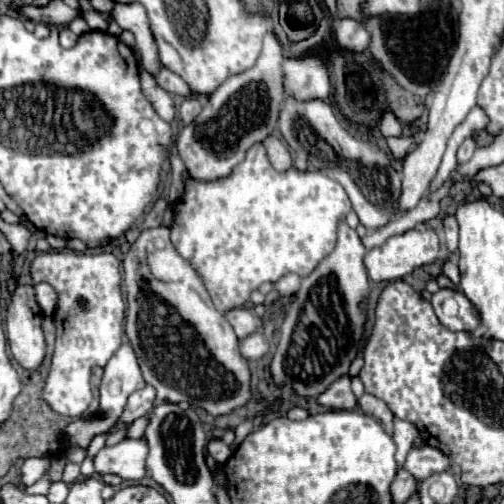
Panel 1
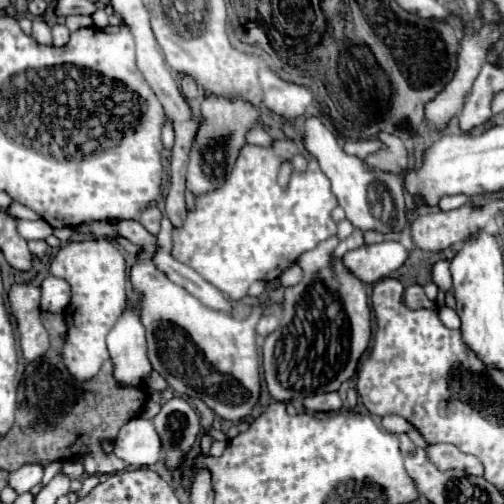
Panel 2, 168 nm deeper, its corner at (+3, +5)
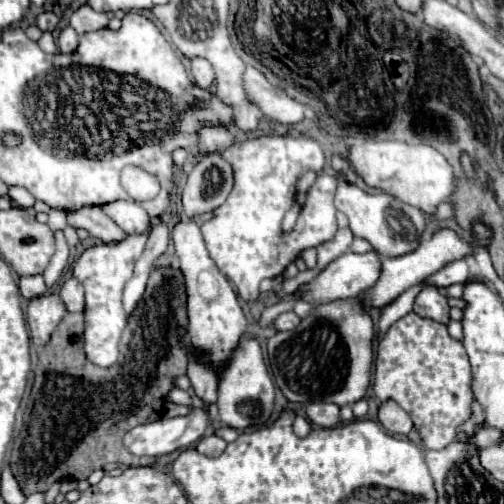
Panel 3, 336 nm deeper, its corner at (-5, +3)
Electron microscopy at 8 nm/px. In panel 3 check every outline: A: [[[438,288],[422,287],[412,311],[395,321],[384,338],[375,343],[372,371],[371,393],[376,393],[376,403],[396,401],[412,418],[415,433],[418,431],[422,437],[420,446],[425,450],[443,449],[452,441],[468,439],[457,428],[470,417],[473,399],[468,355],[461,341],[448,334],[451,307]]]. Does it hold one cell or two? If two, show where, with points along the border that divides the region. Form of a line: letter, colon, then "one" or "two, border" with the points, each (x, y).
A: two, border (411, 311), (420, 316), (443, 323), (446, 326)

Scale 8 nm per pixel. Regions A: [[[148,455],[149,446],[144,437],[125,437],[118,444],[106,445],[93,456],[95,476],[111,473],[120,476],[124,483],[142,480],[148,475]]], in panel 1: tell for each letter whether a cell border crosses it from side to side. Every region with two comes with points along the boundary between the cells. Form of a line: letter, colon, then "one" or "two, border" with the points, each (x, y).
A: one

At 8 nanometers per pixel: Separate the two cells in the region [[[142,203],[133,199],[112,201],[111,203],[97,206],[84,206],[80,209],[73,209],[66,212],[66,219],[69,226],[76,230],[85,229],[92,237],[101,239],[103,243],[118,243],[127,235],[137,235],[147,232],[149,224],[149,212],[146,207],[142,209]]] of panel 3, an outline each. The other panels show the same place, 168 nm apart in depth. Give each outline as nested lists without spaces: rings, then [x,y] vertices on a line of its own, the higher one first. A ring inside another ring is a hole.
[[[133,199],[112,201],[100,206],[105,213],[124,233],[137,235],[147,232],[149,224],[149,212],[146,207],[142,209],[142,203]]]
[[[97,205],[66,212],[66,219],[69,226],[76,230],[85,229],[90,236],[101,239],[103,243],[118,243],[127,236]]]

